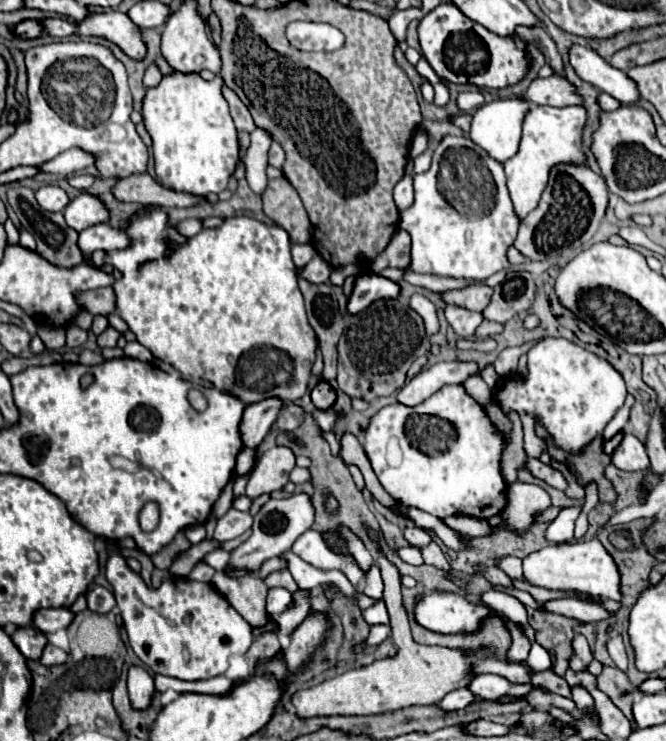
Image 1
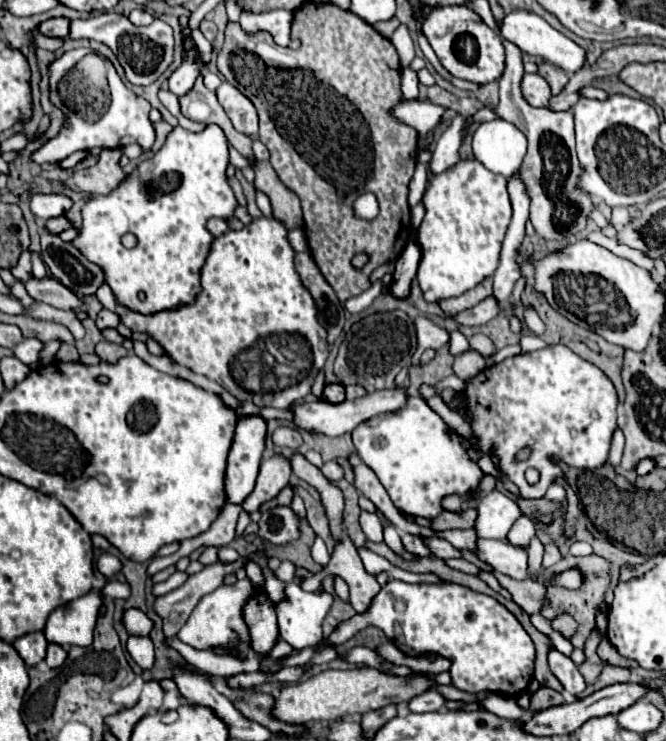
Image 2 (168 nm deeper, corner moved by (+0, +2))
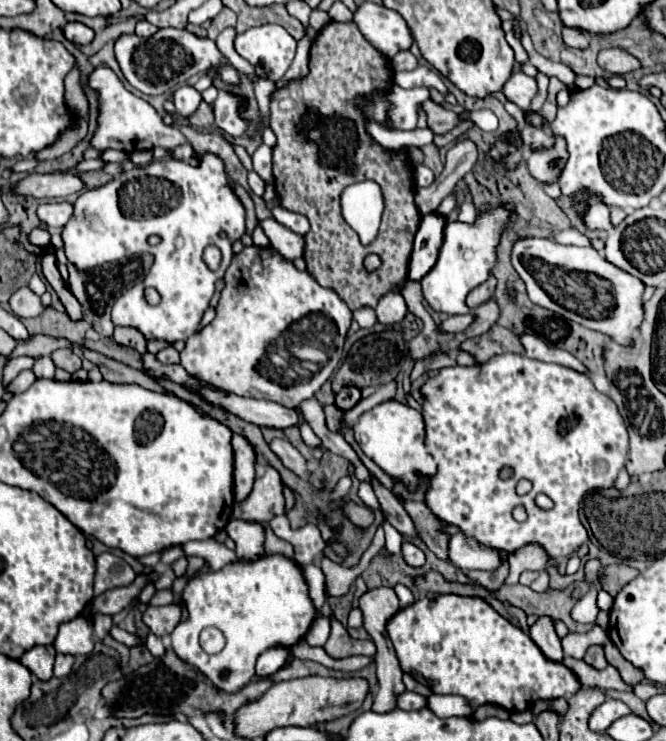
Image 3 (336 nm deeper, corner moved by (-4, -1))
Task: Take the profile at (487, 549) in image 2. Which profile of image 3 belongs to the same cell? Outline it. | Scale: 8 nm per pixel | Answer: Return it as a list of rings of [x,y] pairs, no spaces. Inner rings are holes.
[[[452,534],[448,538],[448,560],[452,566],[470,572],[470,570],[496,570],[500,566],[500,556],[496,550],[486,550],[478,546],[474,538],[462,538],[462,534]]]

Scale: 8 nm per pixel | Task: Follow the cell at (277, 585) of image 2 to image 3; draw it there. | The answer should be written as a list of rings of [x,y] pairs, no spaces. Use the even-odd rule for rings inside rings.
[[[264,554],[260,556],[258,560],[236,560],[232,564],[226,564],[224,568],[212,572],[200,572],[198,576],[194,576],[186,588],[184,588],[184,602],[186,602],[186,608],[188,608],[188,620],[180,622],[174,630],[172,630],[172,650],[176,652],[176,656],[180,660],[184,660],[186,664],[202,670],[202,674],[206,678],[210,678],[210,682],[214,682],[214,686],[218,686],[220,690],[224,692],[240,692],[246,684],[252,682],[254,678],[254,666],[256,666],[256,660],[258,656],[268,650],[268,648],[292,648],[294,644],[298,644],[308,628],[312,626],[314,618],[316,618],[316,606],[308,594],[308,584],[304,580],[304,574],[302,574],[302,568],[292,560],[292,558],[286,558],[286,556],[280,556],[280,554]],[[208,626],[216,626],[224,638],[226,638],[226,646],[222,652],[210,656],[202,650],[198,638],[200,638],[200,632]],[[228,670],[230,674],[226,678],[222,678],[222,672]]]

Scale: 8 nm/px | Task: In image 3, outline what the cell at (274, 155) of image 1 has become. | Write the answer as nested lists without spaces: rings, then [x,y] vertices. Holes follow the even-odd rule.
[[[260,144],[258,150],[252,154],[252,162],[254,162],[254,172],[268,184],[274,182],[272,176],[272,150],[266,144]]]

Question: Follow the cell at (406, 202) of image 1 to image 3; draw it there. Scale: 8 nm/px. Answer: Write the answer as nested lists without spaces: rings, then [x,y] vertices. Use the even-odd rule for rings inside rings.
[[[416,166],[416,174],[414,174],[414,180],[416,180],[416,186],[430,186],[434,182],[434,174],[430,168],[426,166]]]

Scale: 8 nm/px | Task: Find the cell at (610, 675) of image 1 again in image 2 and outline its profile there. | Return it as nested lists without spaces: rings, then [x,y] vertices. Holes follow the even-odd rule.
[[[594,631],[594,635],[590,635],[590,643],[586,643],[586,649],[584,649],[586,661],[578,667],[580,673],[582,673],[582,677],[584,677],[584,681],[588,685],[592,685],[600,677],[600,673],[604,669],[604,661],[596,653],[596,647],[598,647],[598,641],[600,639],[602,639],[602,635],[598,631]]]

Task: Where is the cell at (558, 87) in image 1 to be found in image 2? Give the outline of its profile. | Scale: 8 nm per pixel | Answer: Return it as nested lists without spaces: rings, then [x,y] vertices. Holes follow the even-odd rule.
[[[524,75],[522,79],[522,93],[526,95],[528,103],[534,103],[534,107],[546,107],[550,103],[550,85],[546,83],[544,77],[536,75]]]

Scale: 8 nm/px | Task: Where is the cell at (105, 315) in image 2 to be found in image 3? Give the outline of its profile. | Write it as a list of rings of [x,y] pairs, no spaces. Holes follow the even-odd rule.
[[[116,328],[114,330],[114,340],[122,346],[130,346],[136,352],[144,354],[146,352],[146,340],[142,338],[142,334],[138,334],[138,330],[130,330],[130,328]]]

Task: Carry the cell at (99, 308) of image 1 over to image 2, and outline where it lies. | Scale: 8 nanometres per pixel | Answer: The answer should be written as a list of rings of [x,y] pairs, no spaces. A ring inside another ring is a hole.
[[[32,277],[30,281],[26,281],[26,291],[36,301],[48,303],[56,309],[68,311],[68,309],[78,309],[82,305],[82,299],[54,277],[44,277],[44,279]]]

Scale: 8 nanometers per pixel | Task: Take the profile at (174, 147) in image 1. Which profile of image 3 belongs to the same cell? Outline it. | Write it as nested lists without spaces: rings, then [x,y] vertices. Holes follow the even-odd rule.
[[[206,154],[200,160],[200,166],[194,168],[188,162],[164,158],[154,160],[148,166],[140,166],[128,172],[122,172],[120,176],[108,180],[100,188],[88,188],[84,190],[76,202],[74,202],[74,214],[68,220],[68,224],[62,230],[64,240],[64,254],[70,264],[74,264],[78,270],[90,270],[98,264],[106,264],[110,260],[120,260],[134,252],[150,252],[154,254],[154,266],[150,274],[144,278],[142,284],[132,286],[122,298],[116,300],[112,308],[112,322],[114,326],[130,326],[144,334],[146,340],[164,340],[168,344],[174,344],[178,340],[190,338],[204,312],[208,310],[208,304],[214,296],[214,284],[218,278],[224,276],[226,268],[230,266],[230,260],[234,256],[232,244],[240,240],[246,232],[244,224],[244,206],[240,204],[238,196],[228,184],[224,164],[218,156]],[[152,234],[162,236],[162,242],[158,246],[150,246],[148,238]],[[206,246],[218,246],[222,252],[222,264],[216,272],[208,270],[208,266],[202,260],[202,252]],[[154,288],[160,294],[160,304],[150,306],[144,298],[144,290]]]

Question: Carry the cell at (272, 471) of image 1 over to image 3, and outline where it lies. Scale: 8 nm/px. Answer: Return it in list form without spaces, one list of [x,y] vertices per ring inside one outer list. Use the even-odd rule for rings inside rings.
[[[268,466],[266,474],[254,482],[248,498],[234,504],[232,516],[246,522],[270,522],[274,516],[286,512],[282,488],[280,474]]]

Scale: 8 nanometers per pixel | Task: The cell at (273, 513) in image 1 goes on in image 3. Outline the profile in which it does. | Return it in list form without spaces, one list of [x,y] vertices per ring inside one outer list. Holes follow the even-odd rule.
[[[168,604],[168,606],[148,606],[146,612],[142,614],[144,624],[150,628],[152,634],[156,634],[158,638],[168,636],[174,626],[180,622],[180,612],[182,608],[178,604]]]

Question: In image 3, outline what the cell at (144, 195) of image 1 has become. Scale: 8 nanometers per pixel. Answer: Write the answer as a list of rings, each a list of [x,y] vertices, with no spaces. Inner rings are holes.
[[[26,174],[22,180],[18,180],[12,186],[12,192],[18,196],[32,196],[40,200],[52,200],[52,198],[66,198],[74,192],[80,192],[82,182],[74,174]]]

